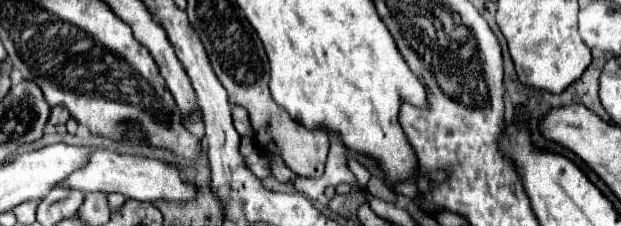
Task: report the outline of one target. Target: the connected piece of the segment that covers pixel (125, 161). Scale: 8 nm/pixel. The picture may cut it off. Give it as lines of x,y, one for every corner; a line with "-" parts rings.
94,150
88,158
88,162
76,170
68,180
62,184
68,190
78,190
82,194
88,192
118,192
126,198
132,200
144,200
144,202
154,202
154,200
188,200
196,196
194,184
186,184
180,180
180,168
164,164
160,160
150,160
144,156
130,156
130,154
114,154
110,150

